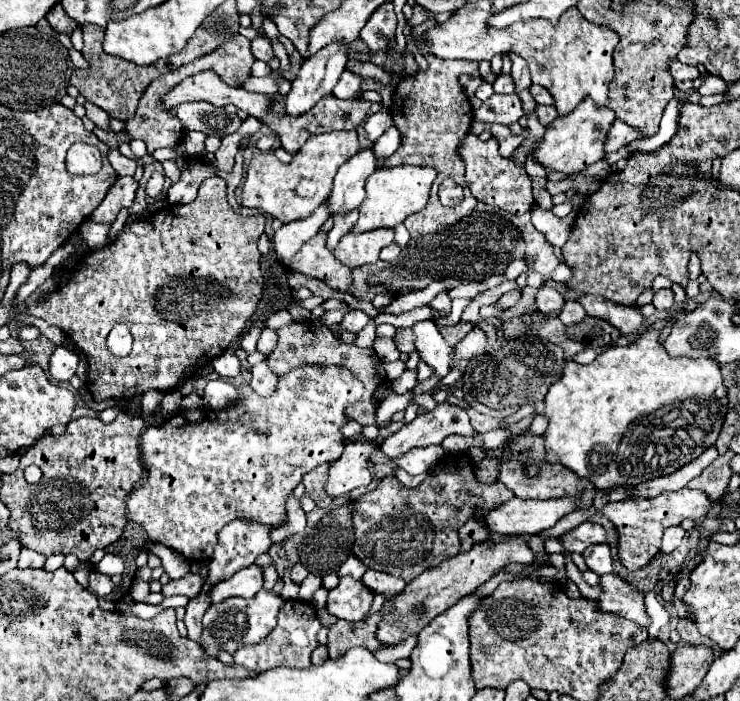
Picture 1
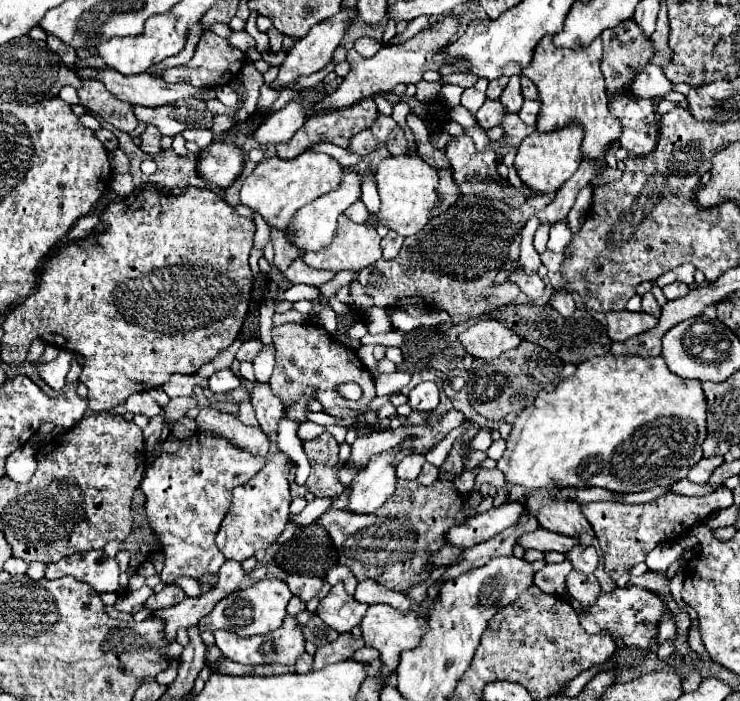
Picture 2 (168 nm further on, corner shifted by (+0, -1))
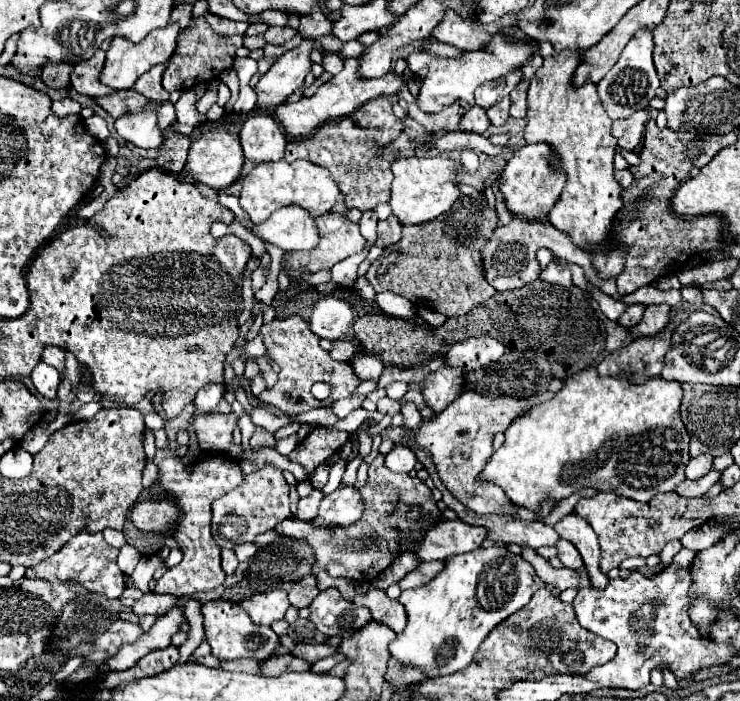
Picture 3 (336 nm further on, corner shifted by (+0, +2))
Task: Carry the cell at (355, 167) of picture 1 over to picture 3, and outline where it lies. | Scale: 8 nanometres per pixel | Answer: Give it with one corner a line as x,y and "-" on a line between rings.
285,206
273,212
267,220
253,224
251,232
285,252
311,250
319,242
315,218
309,218
299,206

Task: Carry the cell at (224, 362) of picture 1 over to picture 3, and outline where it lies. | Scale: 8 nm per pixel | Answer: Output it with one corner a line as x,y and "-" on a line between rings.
213,384
213,386
207,386
205,390
199,390
195,400
193,400
195,414
211,414
221,398
223,398
223,386
221,384

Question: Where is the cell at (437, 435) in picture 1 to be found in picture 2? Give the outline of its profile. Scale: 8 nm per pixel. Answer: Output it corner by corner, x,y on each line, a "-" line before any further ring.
407,437
401,441
395,449
373,455
369,459
369,465
365,467
365,473
359,473
355,481
351,483
351,495
349,495
349,511
357,513
373,513
377,511
397,489
397,473
393,459
401,451
411,449
413,437

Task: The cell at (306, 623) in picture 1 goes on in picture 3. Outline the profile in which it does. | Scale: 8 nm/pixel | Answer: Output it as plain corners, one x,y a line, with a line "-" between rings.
223,598
209,600
201,606
201,614
203,614
203,628
205,628
205,638
211,646
211,654
219,660
237,660
237,658
267,660
275,650
275,646
279,646
277,634
269,626
253,624
247,612
235,602

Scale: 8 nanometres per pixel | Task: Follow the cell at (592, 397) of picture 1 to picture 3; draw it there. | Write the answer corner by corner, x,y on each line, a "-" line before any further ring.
597,370
577,372
565,380
555,398
537,404
529,414
509,426
503,446
489,456
479,480
501,486
513,504
529,508
531,512
537,512
543,502
559,502
581,488
649,502
655,494
673,492
677,484
685,480
689,434
679,414
681,396
679,382
667,382
659,376
641,386
633,386
625,382
625,378
597,378

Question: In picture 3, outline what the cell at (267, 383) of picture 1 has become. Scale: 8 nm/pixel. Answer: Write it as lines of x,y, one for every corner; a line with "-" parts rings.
273,466
261,468
255,474
247,476
235,490
217,498
211,506
211,512
213,512
213,520
211,520
213,540
221,548
233,548
237,544
253,542
253,538
257,534
271,530
277,522
291,516
289,484
285,482
281,470
277,470

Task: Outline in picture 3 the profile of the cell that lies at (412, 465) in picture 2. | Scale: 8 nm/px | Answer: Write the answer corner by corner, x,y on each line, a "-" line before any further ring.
405,446
393,448
387,456
385,456
385,466
393,472
411,472
413,466
417,464
417,458
413,458
413,452

